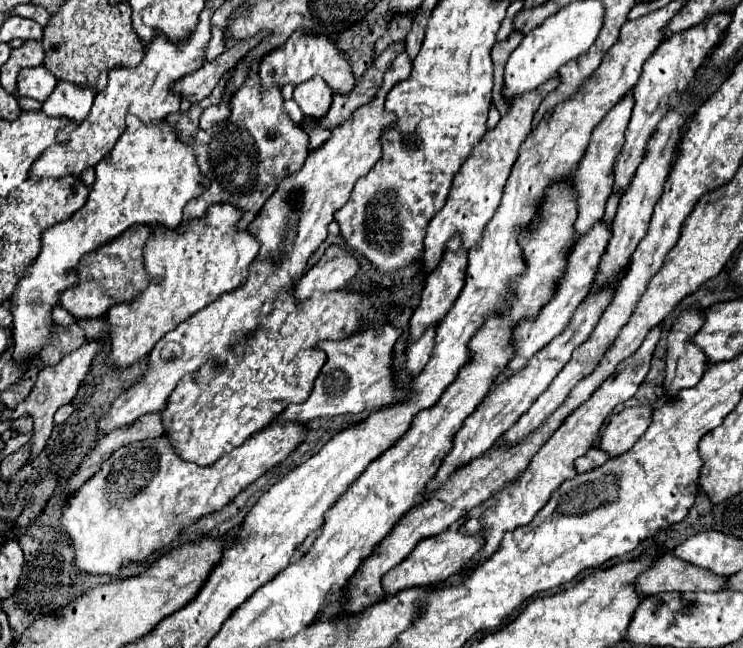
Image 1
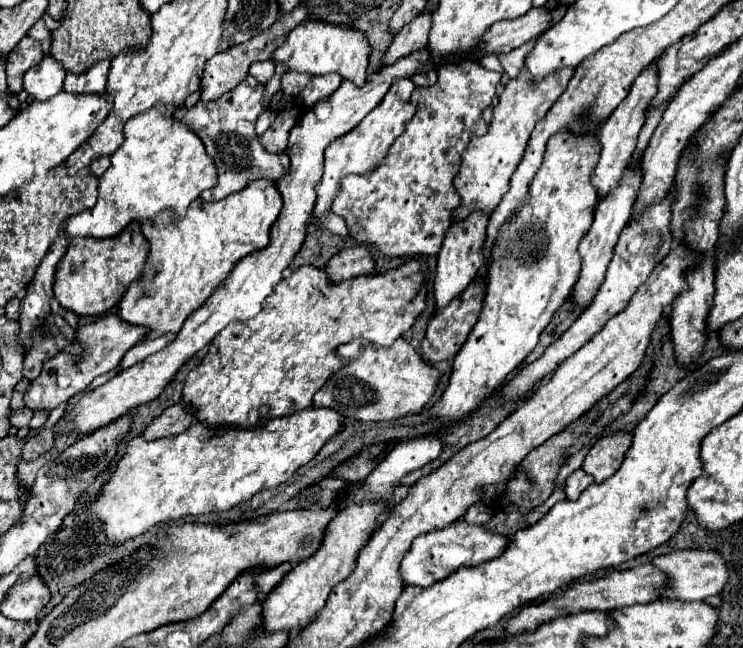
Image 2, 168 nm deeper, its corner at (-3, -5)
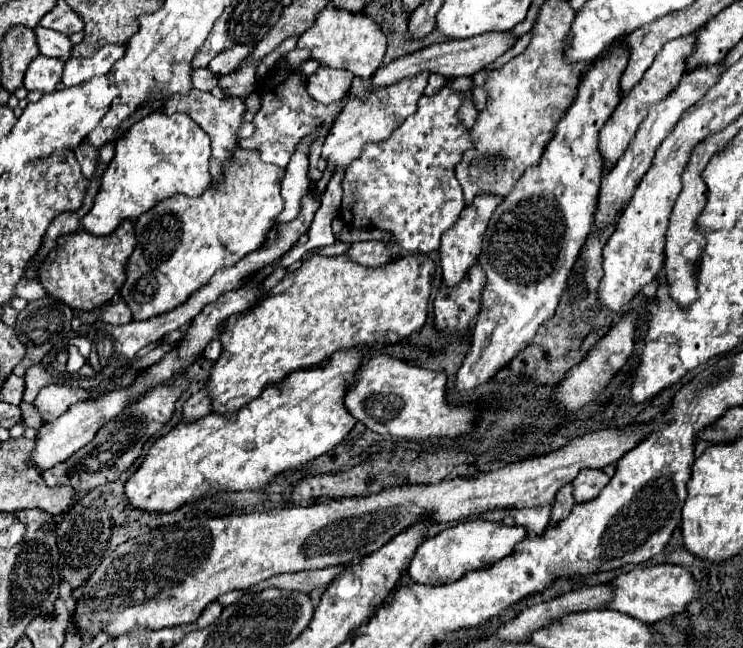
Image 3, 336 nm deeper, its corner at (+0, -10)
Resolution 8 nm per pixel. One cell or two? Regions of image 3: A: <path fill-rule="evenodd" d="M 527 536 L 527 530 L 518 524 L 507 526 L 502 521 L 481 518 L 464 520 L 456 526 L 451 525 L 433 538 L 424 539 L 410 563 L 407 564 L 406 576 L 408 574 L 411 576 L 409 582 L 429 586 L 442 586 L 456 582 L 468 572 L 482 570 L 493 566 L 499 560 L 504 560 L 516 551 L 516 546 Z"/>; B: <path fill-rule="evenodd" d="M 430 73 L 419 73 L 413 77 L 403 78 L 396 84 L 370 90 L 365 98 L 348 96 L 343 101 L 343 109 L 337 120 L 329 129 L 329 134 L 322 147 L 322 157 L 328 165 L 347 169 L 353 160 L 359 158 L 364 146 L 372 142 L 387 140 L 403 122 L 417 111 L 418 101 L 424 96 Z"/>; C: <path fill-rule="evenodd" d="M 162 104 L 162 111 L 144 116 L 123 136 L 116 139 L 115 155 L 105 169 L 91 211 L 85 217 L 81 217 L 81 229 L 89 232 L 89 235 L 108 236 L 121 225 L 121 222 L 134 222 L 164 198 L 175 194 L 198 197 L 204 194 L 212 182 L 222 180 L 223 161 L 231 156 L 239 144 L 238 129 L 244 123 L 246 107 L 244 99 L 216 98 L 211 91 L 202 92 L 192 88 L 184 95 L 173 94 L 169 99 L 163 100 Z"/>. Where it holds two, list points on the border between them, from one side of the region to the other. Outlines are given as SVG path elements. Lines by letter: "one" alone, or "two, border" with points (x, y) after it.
A: one
B: one
C: two, border (162, 110), (168, 114), (186, 113), (208, 135), (211, 150), (208, 170), (213, 181)

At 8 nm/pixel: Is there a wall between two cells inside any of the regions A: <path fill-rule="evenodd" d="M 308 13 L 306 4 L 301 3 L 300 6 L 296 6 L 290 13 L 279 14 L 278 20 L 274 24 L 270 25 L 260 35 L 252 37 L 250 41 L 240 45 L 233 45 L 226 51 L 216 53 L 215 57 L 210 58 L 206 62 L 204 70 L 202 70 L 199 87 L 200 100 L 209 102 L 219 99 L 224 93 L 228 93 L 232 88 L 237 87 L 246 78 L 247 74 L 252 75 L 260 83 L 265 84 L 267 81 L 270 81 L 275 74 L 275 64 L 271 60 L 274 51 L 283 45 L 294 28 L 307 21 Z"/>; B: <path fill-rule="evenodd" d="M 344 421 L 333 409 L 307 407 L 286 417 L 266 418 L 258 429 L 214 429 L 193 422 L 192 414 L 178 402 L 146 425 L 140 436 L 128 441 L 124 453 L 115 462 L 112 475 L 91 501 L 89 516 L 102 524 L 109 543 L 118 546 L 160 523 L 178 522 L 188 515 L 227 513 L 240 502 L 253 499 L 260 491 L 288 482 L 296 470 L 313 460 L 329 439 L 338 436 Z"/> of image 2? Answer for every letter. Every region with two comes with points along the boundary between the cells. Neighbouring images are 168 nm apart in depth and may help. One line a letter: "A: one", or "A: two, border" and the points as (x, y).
A: two, border (270, 59), (254, 61), (248, 67), (247, 73)
B: two, border (193, 422), (182, 432), (153, 440), (146, 440), (140, 435)

